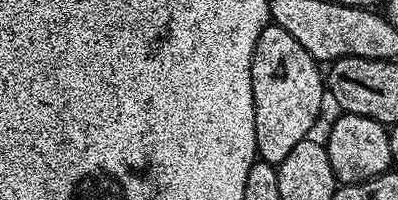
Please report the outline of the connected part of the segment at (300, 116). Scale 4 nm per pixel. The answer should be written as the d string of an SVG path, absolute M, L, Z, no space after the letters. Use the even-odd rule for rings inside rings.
M270 23L255 42L251 62L251 90L255 106L255 142L260 159L278 165L287 154L310 135L321 116L321 103L327 100L323 68L287 30Z

